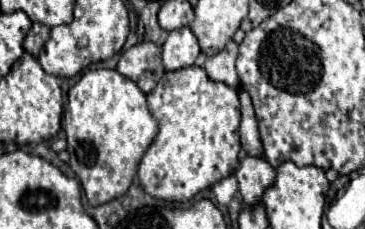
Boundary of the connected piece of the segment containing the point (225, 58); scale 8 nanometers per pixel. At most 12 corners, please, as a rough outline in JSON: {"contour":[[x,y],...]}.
{"contour":[[233,40],[219,54],[207,58],[207,76],[237,90],[237,44]]}

